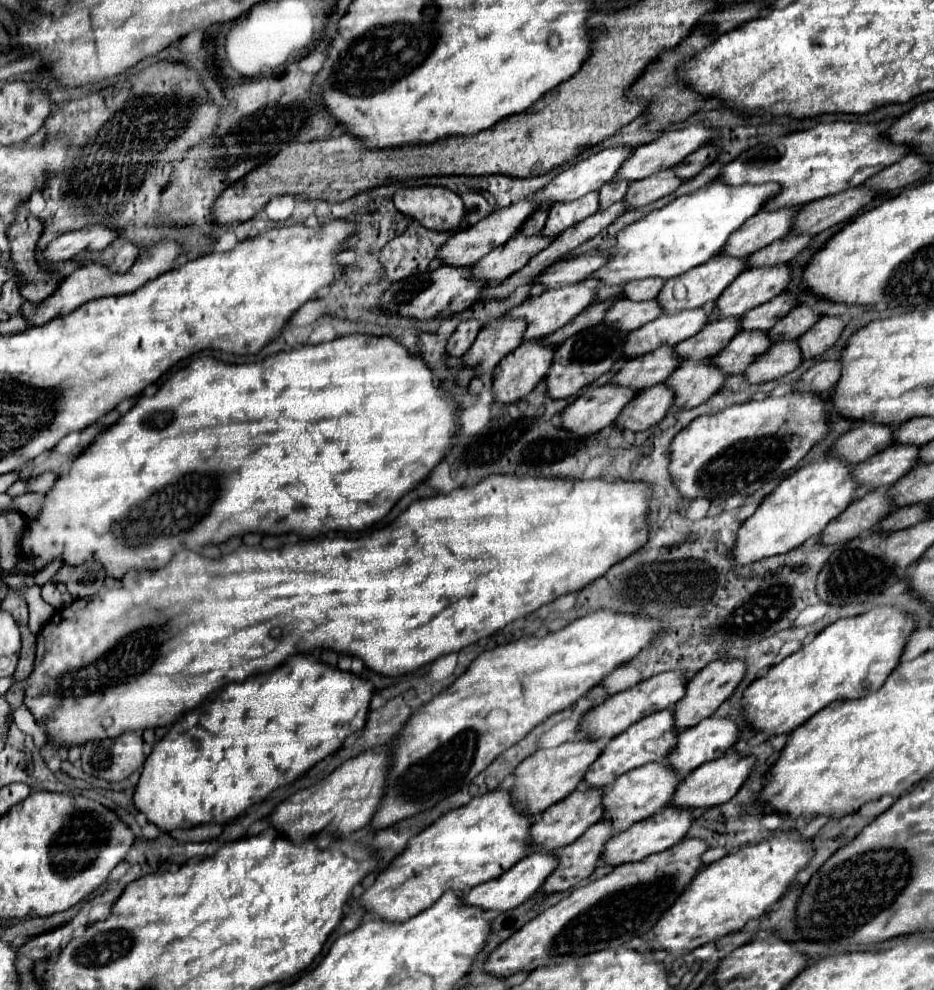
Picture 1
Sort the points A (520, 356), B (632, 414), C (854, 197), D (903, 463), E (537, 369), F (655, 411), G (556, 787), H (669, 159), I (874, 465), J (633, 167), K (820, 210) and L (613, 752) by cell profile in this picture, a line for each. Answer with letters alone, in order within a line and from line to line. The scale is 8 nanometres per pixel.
A E
B F
C K
D I
G
H J
L

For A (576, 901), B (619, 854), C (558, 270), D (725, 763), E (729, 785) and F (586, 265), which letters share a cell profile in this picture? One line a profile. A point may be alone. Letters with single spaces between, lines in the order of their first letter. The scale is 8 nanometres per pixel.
A
B
C F
D E

